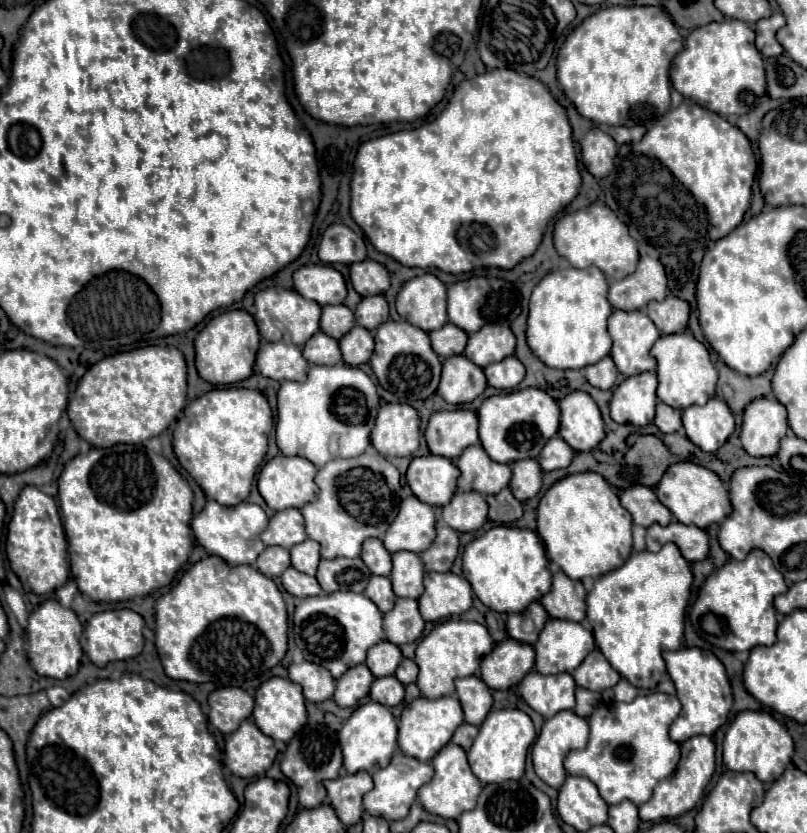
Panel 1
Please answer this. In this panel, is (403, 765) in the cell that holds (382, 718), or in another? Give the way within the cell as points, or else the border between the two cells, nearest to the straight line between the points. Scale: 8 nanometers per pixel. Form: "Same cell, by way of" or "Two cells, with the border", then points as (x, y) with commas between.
Two cells, with the border (372, 775), (374, 774), (374, 772), (377, 772), (382, 768), (386, 768), (386, 766), (390, 764), (390, 760), (392, 759), (394, 752), (398, 748)

